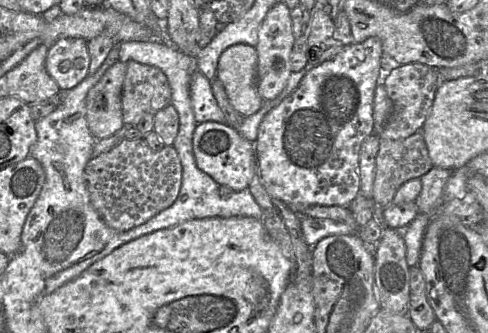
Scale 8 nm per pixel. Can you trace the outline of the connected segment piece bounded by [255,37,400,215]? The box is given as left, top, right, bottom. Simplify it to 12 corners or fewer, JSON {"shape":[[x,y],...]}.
{"shape":[[378,37],[310,66],[262,120],[266,191],[348,208],[395,65]]}

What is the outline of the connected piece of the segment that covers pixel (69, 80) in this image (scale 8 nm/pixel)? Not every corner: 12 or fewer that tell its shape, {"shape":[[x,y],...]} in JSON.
{"shape":[[60,38],[46,70],[60,90],[89,75],[83,38]]}

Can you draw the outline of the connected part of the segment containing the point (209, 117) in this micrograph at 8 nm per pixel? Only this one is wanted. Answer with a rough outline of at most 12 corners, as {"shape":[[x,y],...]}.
{"shape":[[198,69],[190,81],[196,122],[226,123],[212,81]]}

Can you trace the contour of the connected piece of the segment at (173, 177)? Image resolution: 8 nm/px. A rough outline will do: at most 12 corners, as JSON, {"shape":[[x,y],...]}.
{"shape":[[124,138],[89,160],[91,204],[114,230],[176,201],[182,164]]}

